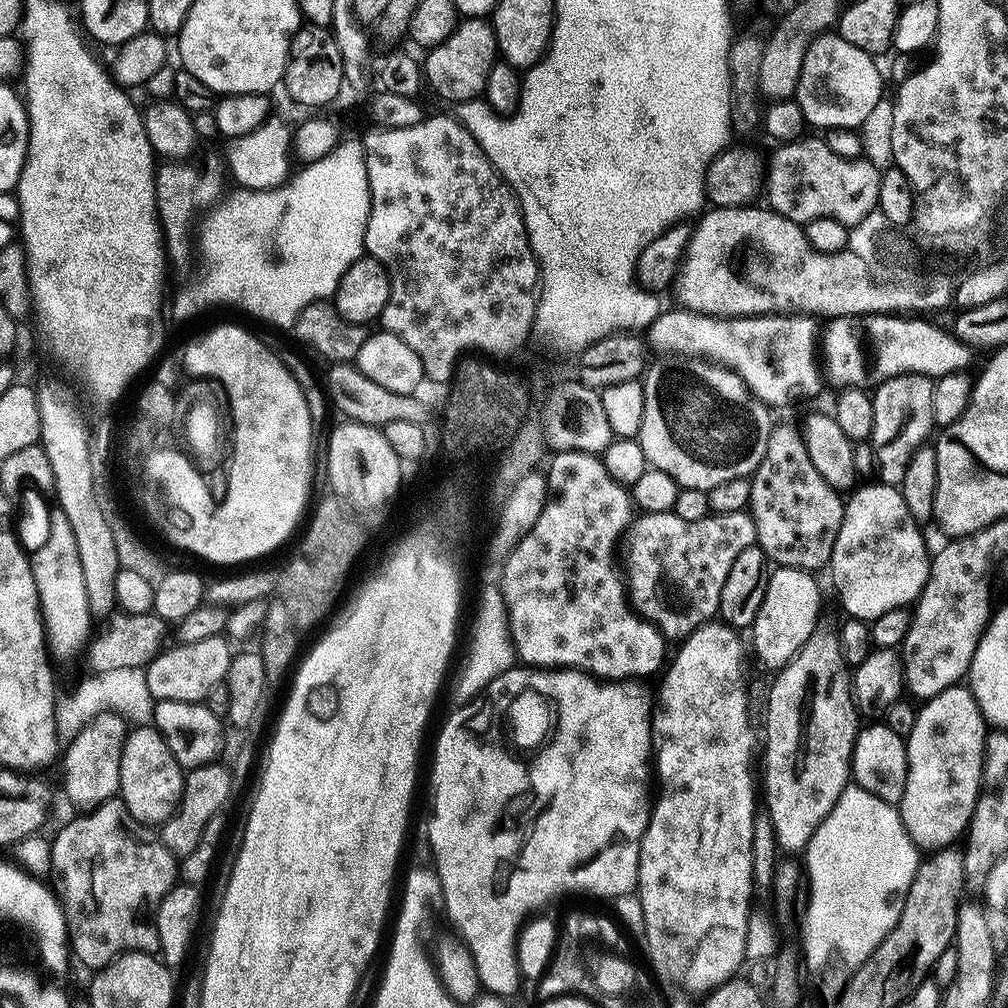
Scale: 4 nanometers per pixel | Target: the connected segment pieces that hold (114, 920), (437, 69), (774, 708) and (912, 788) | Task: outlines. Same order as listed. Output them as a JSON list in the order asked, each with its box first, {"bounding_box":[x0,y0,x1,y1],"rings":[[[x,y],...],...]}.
[{"bounding_box":[51,798,178,970],"rings":[[[118,798],[76,817],[51,841],[51,871],[60,879],[58,896],[68,922],[71,951],[91,970],[99,970],[123,952],[160,951],[154,913],[162,897],[178,880],[178,860],[149,825],[140,824]]]},{"bounding_box":[422,18,498,102],"rings":[[[464,18],[455,30],[423,57],[422,67],[427,87],[433,88],[444,100],[459,102],[475,100],[483,93],[492,67],[498,63],[496,35],[491,23],[484,18]]]},{"bounding_box":[762,626,858,853],"rings":[[[817,626],[812,631],[812,639],[808,640],[800,648],[800,653],[791,660],[790,663],[784,665],[775,673],[776,676],[772,680],[772,685],[768,688],[768,717],[764,720],[764,732],[762,728],[762,756],[764,752],[764,780],[762,776],[762,796],[768,799],[768,807],[766,812],[771,817],[773,826],[776,831],[777,845],[789,848],[790,851],[799,853],[801,849],[808,845],[812,832],[818,830],[818,826],[824,820],[826,814],[830,814],[830,810],[834,806],[834,802],[838,802],[838,798],[842,794],[842,790],[850,782],[850,773],[852,771],[852,751],[856,745],[856,734],[858,731],[858,713],[854,702],[852,701],[852,677],[850,675],[849,665],[845,664],[842,654],[840,653],[840,638],[835,631],[832,632],[825,626]]]},{"bounding_box":[898,684,986,849],"rings":[[[951,684],[942,694],[923,701],[914,730],[906,738],[906,790],[898,805],[904,829],[917,849],[947,848],[967,833],[984,778],[985,739],[986,721],[971,687]]]}]

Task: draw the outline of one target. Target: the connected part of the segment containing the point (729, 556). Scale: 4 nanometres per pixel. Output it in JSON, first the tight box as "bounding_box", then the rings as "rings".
{"bounding_box":[650,510,757,613],"rings":[[[673,510],[651,513],[650,534],[656,539],[656,600],[659,604],[704,604],[719,613],[722,586],[738,554],[757,543],[756,522],[747,511],[717,512],[703,520],[687,521]]]}

